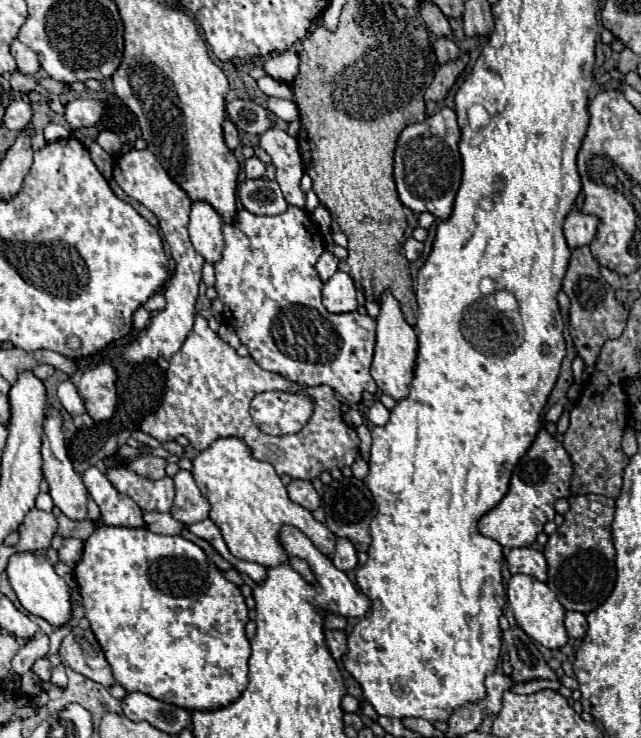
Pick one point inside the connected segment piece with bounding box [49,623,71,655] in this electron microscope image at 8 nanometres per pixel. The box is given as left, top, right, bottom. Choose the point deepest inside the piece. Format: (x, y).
(57, 636)

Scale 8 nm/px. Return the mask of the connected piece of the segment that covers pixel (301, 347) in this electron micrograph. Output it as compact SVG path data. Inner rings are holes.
M293 205L273 217L253 215L247 209L239 209L233 223L223 225L223 237L223 257L215 263L215 291L225 305L223 323L227 321L237 331L241 343L247 345L257 365L309 387L329 385L351 403L359 403L363 391L375 393L377 385L369 373L375 347L375 321L367 313L361 315L359 311L351 311L335 315L323 307L323 283L315 271L315 263L325 247L317 223L313 223L303 209Z

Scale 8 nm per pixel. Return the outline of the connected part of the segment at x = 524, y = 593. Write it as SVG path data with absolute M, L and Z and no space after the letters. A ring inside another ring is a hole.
M513 575L509 585L507 585L507 597L509 597L509 605L513 607L515 613L515 621L517 625L537 643L541 643L547 649L559 649L567 643L567 631L563 625L565 619L565 609L563 605L555 599L555 593L541 583L539 579L531 579L529 575Z

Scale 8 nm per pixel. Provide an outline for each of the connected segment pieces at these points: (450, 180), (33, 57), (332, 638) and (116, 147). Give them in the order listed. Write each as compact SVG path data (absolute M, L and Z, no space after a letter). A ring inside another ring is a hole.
M443 107L439 109L435 115L427 117L423 123L413 123L407 125L397 141L397 149L395 149L395 169L393 169L393 177L395 177L395 185L397 185L397 193L399 199L405 207L409 207L411 211L425 213L429 211L431 215L439 217L439 219L447 219L451 215L453 209L453 201L461 183L461 157L459 157L459 127L457 127L457 115L453 109Z
M15 39L15 41L11 43L11 55L15 57L15 61L17 61L17 69L19 69L21 73L25 73L25 75L33 75L33 73L39 71L37 53L35 53L31 47L27 47L25 43L21 43L19 39Z
M325 631L329 651L337 663L341 663L343 655L347 655L347 635L345 631Z
M103 131L103 133L99 133L99 137L97 137L97 143L109 153L109 155L119 155L121 153L121 141L119 141L119 137L113 133L113 131Z

